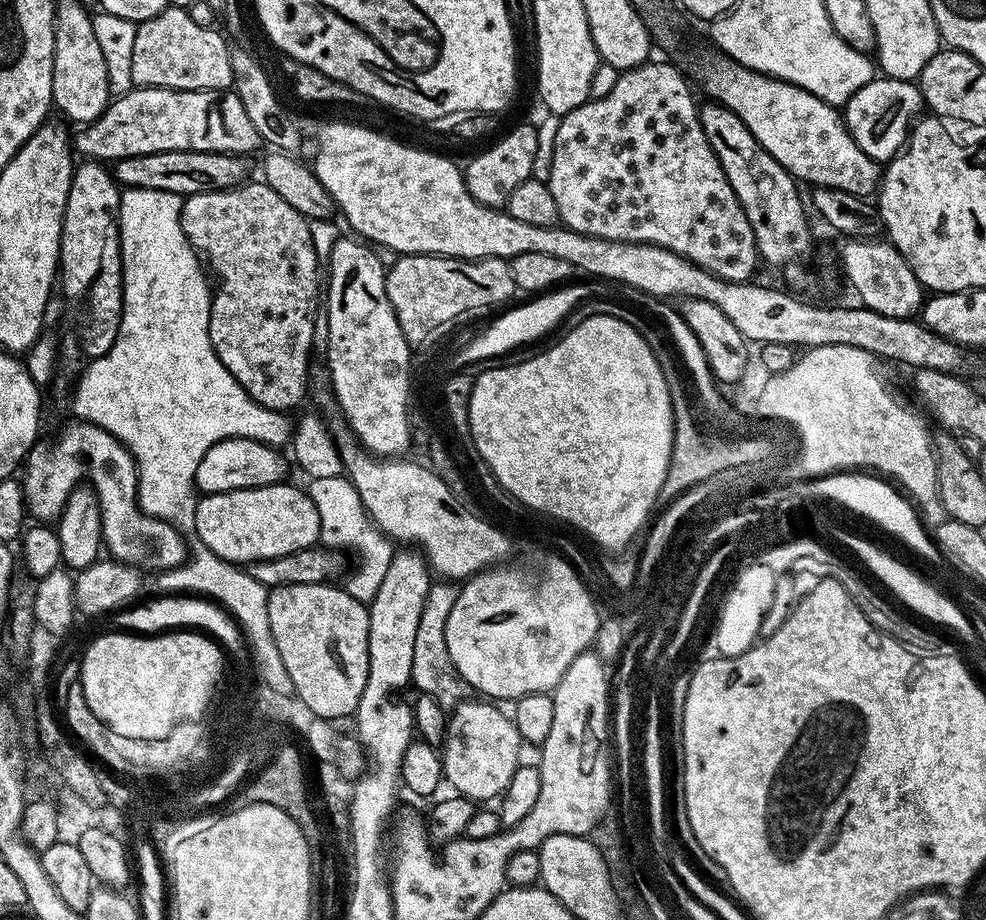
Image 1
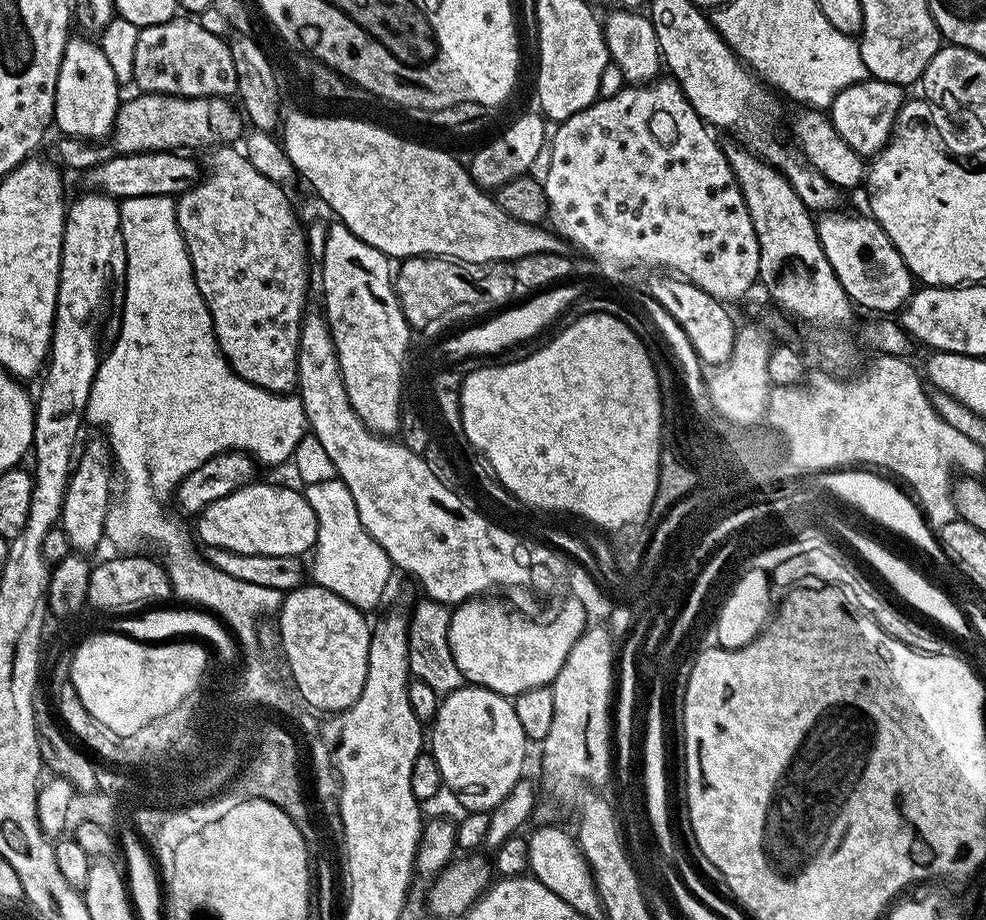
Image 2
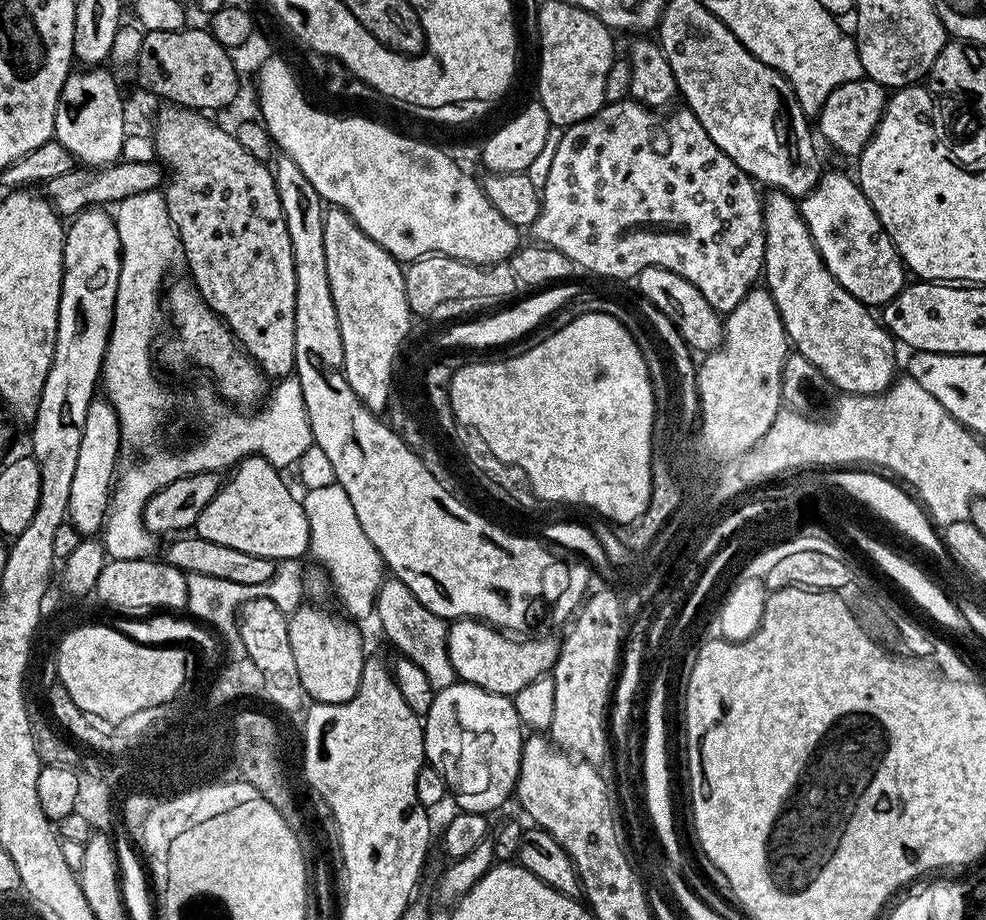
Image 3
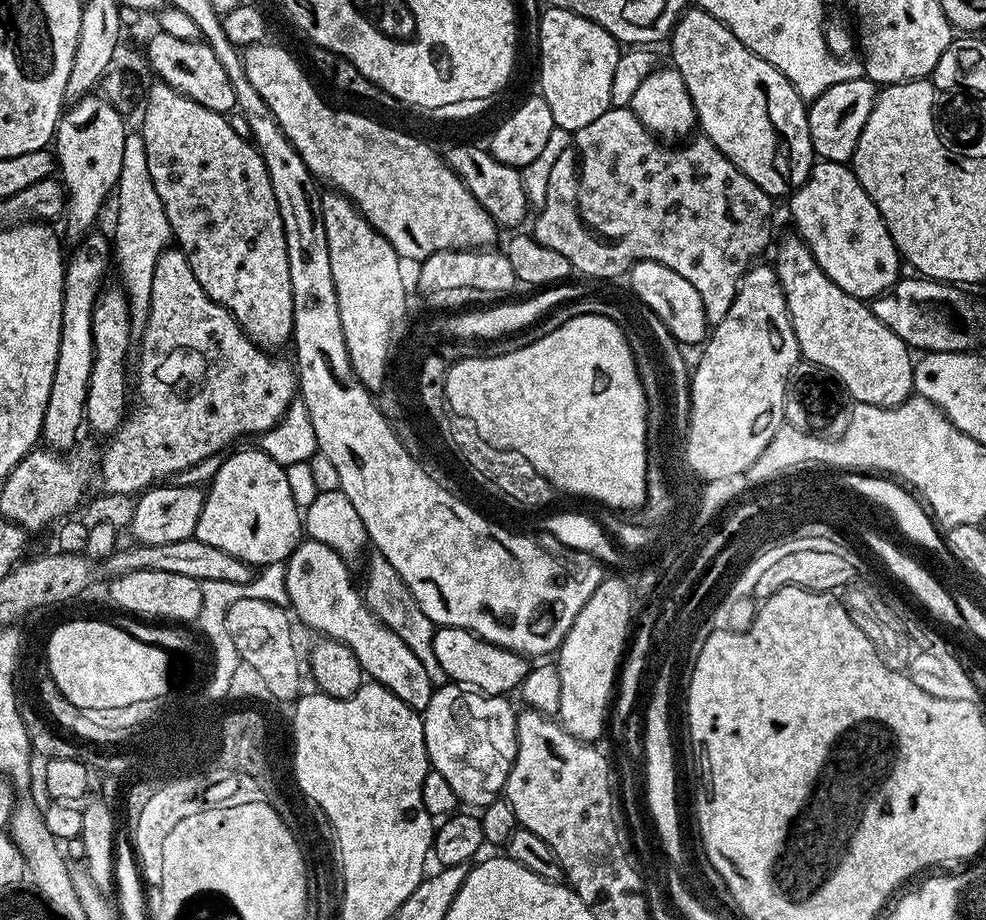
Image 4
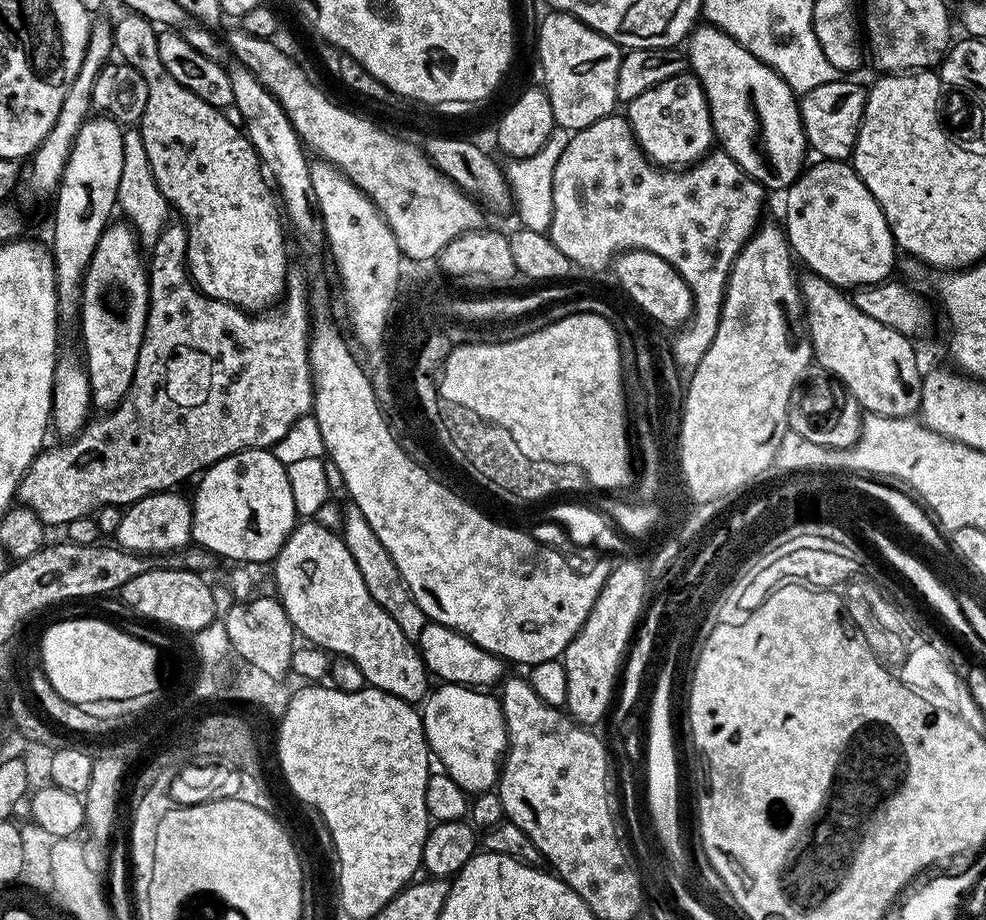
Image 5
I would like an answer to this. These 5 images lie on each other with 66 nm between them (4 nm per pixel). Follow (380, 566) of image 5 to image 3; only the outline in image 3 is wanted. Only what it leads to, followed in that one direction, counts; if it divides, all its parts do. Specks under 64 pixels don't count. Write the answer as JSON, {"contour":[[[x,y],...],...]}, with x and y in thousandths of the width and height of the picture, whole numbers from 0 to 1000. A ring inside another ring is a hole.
{"contour":[[[401,626],[388,632],[382,646],[379,667],[392,693],[407,708],[406,711],[431,730],[439,751],[452,749],[461,742],[463,734],[454,709],[453,675],[436,666],[410,633]]]}

